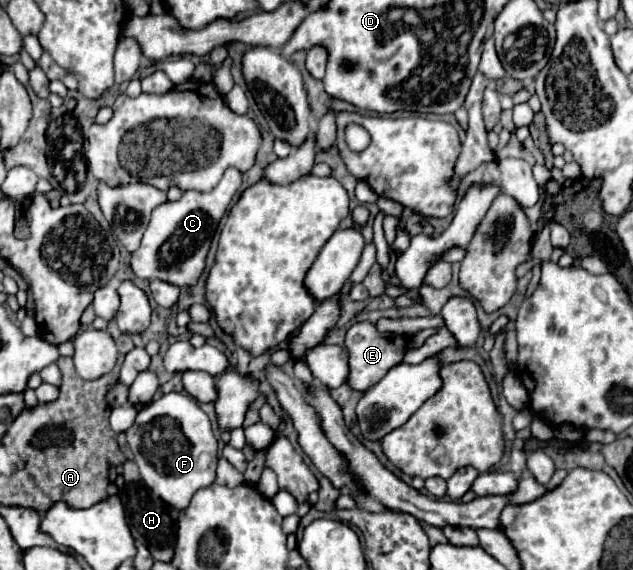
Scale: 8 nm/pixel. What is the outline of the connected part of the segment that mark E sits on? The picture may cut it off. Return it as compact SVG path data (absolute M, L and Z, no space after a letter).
M357 322L347 330L345 348L349 350L349 368L351 368L347 384L351 388L365 392L373 384L377 384L395 364L399 364L405 358L405 354L415 348L415 344L413 344L413 340L405 338L403 334L389 334L389 332L381 334L375 324Z

